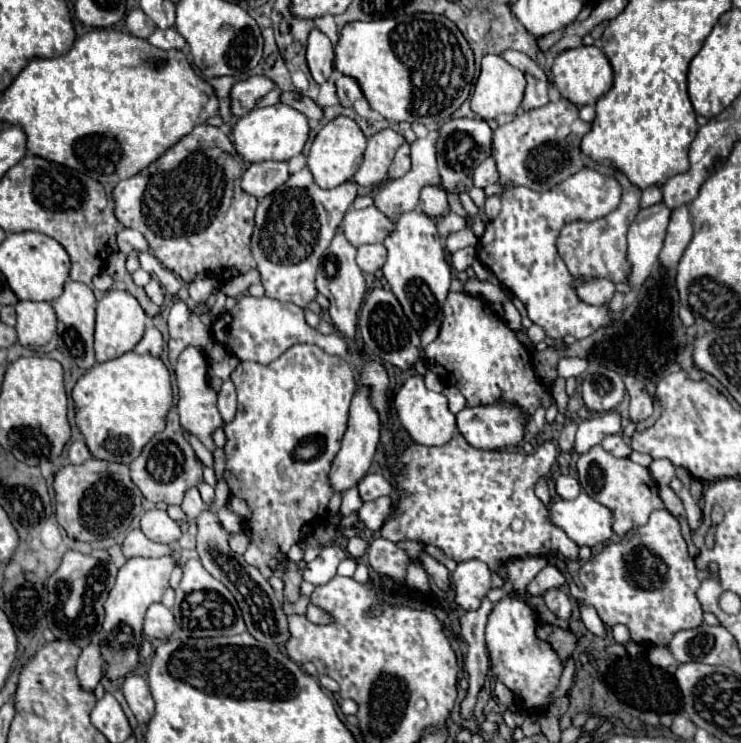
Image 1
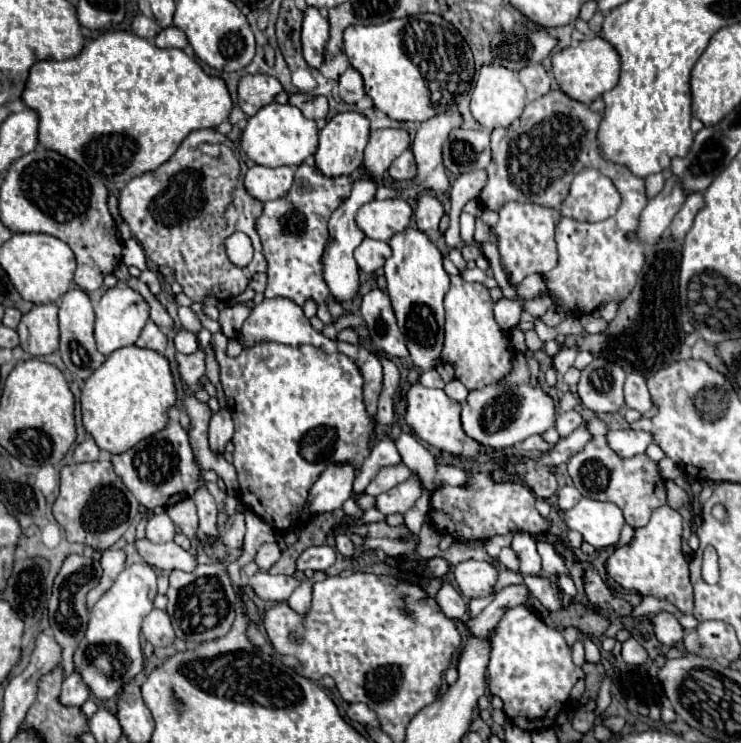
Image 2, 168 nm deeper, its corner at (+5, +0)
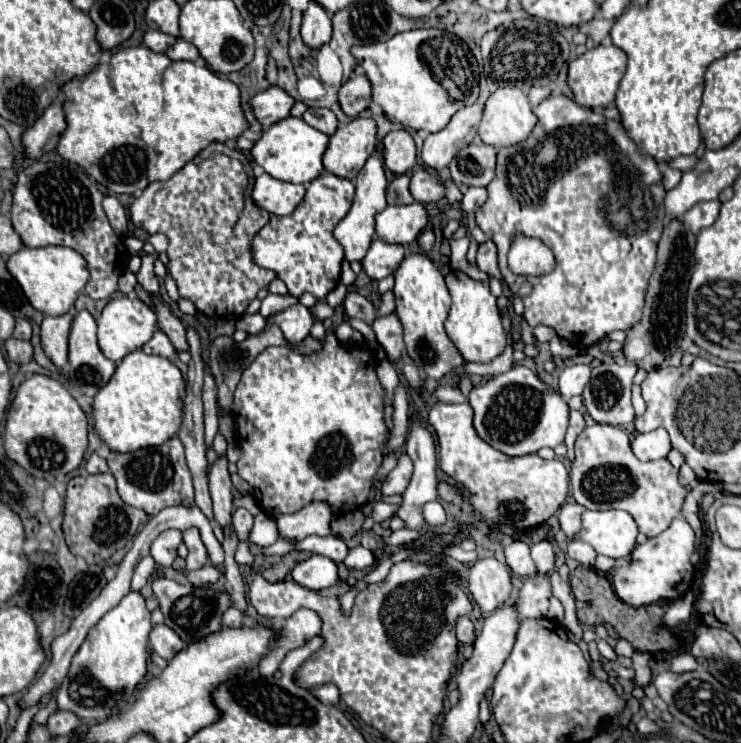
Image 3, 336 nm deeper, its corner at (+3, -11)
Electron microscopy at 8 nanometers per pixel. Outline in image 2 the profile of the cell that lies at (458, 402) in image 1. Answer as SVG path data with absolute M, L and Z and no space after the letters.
M458 379L450 381L444 391L446 391L446 395L448 395L450 399L454 399L454 401L458 401L458 403L462 403L462 401L466 399L466 395L468 395L468 389L466 389L466 387L462 385L462 381L458 381Z

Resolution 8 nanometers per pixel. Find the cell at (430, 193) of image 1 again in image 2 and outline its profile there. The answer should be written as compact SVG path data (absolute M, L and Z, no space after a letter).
M424 195L418 199L414 209L414 221L418 229L422 229L424 233L428 233L430 229L438 229L442 215L444 215L444 209L434 195Z

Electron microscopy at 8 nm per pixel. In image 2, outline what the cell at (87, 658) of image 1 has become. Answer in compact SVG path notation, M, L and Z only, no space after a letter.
M72 673L72 675L62 683L62 693L60 693L62 705L82 707L86 699L90 699L90 691L86 689L82 677L80 677L78 673Z

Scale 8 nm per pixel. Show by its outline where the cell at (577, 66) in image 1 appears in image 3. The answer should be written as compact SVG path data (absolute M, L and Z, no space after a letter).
M596 46L568 64L568 86L574 92L574 100L586 108L606 108L614 102L618 84L626 72L626 54L616 46Z

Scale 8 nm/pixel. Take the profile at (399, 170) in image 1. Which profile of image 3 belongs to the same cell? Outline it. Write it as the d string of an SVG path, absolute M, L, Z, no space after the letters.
M414 166L410 172L410 192L422 204L436 204L444 200L444 184L422 166Z

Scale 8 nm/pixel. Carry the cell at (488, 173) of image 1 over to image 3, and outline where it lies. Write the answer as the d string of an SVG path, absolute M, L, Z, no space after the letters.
M470 186L466 188L464 192L464 198L462 198L462 212L464 214L474 214L476 208L480 208L480 204L486 202L486 188L476 188L476 186Z

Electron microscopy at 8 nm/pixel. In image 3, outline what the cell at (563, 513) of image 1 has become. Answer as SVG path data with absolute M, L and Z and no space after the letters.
M586 510L582 514L582 528L578 538L592 544L598 554L610 556L614 560L626 558L636 546L636 536L636 522L624 510Z

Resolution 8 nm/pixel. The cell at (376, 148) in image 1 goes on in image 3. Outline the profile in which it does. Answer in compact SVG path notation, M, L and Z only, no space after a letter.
M406 130L390 132L384 138L384 166L396 176L406 174L416 164L416 144Z

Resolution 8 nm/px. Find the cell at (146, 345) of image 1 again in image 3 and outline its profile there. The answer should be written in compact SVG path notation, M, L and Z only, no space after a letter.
M156 330L154 336L144 344L142 348L146 354L154 354L154 356L162 356L162 358L168 358L168 360L174 360L178 358L178 352L174 350L172 342L168 340L168 336L162 332L162 330Z

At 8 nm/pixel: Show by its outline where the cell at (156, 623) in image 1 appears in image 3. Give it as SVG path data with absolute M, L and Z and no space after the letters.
M156 624L152 628L152 632L150 632L150 648L160 658L172 660L182 650L182 646L184 646L184 642L166 624Z

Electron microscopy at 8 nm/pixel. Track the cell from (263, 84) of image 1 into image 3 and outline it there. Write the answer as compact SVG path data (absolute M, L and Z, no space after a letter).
M270 86L264 92L258 92L252 96L250 106L256 116L256 120L262 124L262 128L272 126L276 120L282 120L290 114L294 100L278 86Z

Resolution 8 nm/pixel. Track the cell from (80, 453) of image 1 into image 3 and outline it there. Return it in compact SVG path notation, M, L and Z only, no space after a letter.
M94 452L94 454L88 458L88 462L86 462L86 470L88 470L88 474L108 472L108 464L106 464L104 458L100 458L100 456Z

